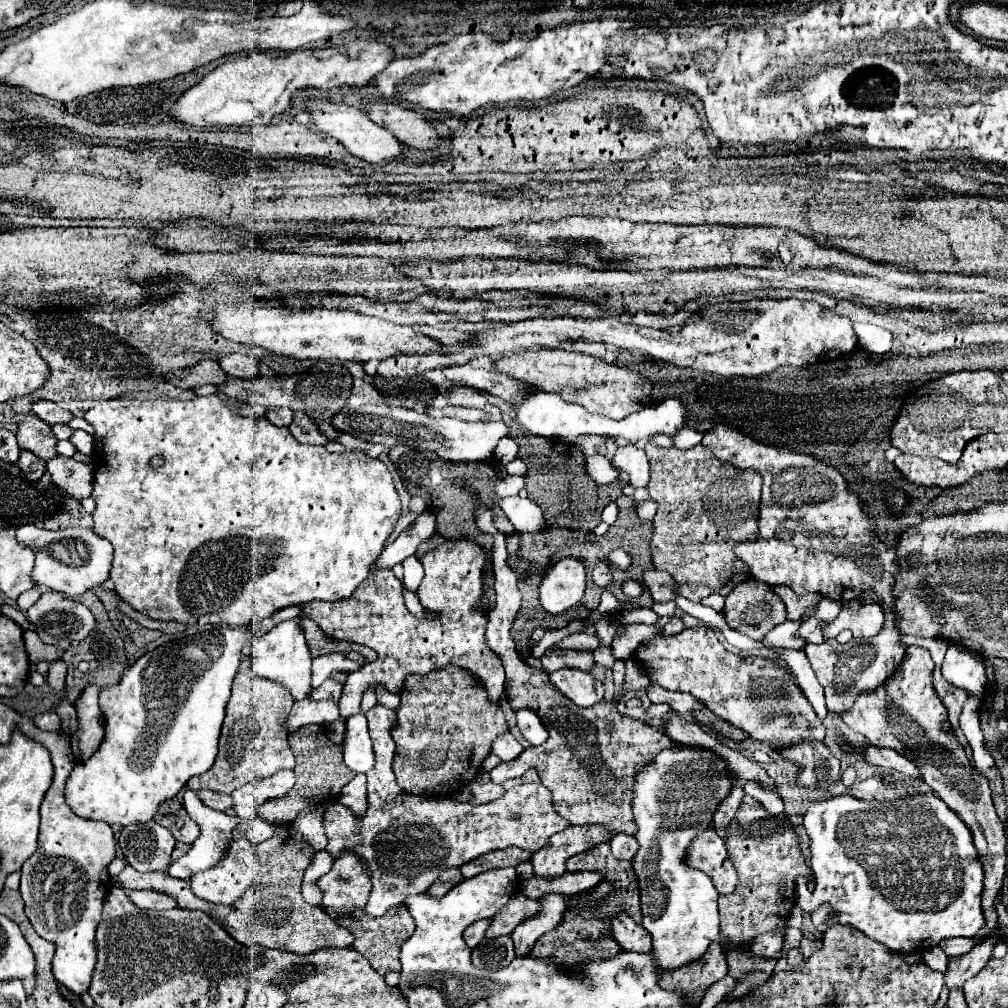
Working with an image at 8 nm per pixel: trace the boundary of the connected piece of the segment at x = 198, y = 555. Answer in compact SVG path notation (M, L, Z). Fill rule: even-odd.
M198 396L192 400L172 400L172 398L154 398L154 400L138 400L138 398L110 398L110 400L102 400L96 406L92 406L84 418L94 426L94 452L92 452L92 464L94 464L94 490L92 490L92 498L96 500L96 510L94 510L94 532L100 538L106 538L112 546L114 546L114 560L112 560L112 570L110 570L110 580L114 582L114 590L116 594L128 602L134 610L154 618L154 620L176 620L182 624L230 624L230 626L250 626L260 622L262 618L268 618L276 612L276 608L284 608L290 604L306 604L312 600L342 600L348 598L366 578L368 578L368 570L370 564L376 560L378 552L382 552L384 548L384 540L392 534L396 520L402 512L402 502L400 496L394 488L394 480L392 474L388 470L388 466L380 460L380 458L372 458L366 452L342 452L342 454L330 454L324 450L324 446L314 446L314 444L300 444L294 440L294 436L290 434L290 430L286 426L274 426L268 418L246 418L242 414L238 414L236 410L230 410L220 396ZM152 456L162 456L164 464L160 468L150 468L150 458Z

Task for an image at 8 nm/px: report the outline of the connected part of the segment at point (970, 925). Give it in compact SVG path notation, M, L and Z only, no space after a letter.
M918 794L918 796L910 796L904 800L894 800L894 802L864 802L858 800L854 796L838 796L826 802L816 802L808 806L806 818L804 818L804 828L810 836L810 866L814 870L816 876L816 890L820 890L820 906L828 904L832 910L826 916L824 924L820 926L820 932L824 932L826 928L832 928L834 924L846 924L862 934L866 934L868 938L888 946L890 950L902 952L902 954L910 954L910 952L924 952L928 948L938 946L942 940L946 938L954 938L954 936L976 936L980 928L984 928L986 918L980 906L980 894L982 894L982 880L984 880L984 872L980 866L980 860L974 852L974 844L972 844L972 836L970 830L966 826L962 826L962 820L958 820L958 816L954 816L954 812L936 796L932 794Z

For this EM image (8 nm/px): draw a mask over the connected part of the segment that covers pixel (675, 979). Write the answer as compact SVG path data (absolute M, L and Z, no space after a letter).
M712 942L700 960L658 974L658 984L664 990L680 990L682 994L690 996L694 1002L700 1002L704 998L706 988L722 980L726 974L728 974L728 964L724 950L718 942Z

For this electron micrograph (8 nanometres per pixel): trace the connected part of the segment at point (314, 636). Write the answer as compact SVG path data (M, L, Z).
M302 618L300 620L300 626L304 630L304 636L306 636L306 642L310 646L310 652L312 656L320 656L320 654L330 654L330 652L342 652L342 654L348 654L352 650L360 652L362 656L366 656L370 662L376 660L376 654L372 648L366 648L362 644L354 644L354 642L338 642L334 638L328 638L320 628L318 624L314 624L314 620L310 618Z

